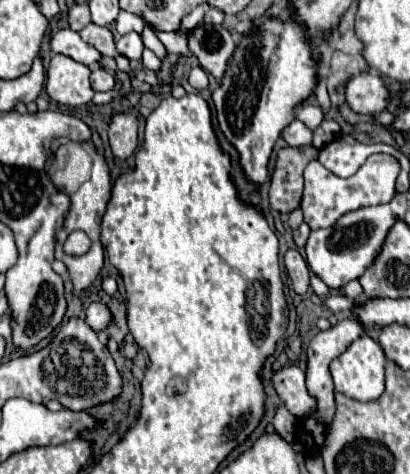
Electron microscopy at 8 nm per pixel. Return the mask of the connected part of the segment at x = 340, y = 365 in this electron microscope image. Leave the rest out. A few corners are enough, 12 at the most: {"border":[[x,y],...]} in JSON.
{"border":[[360,335],[330,363],[336,391],[356,401],[384,393],[386,357]]}

